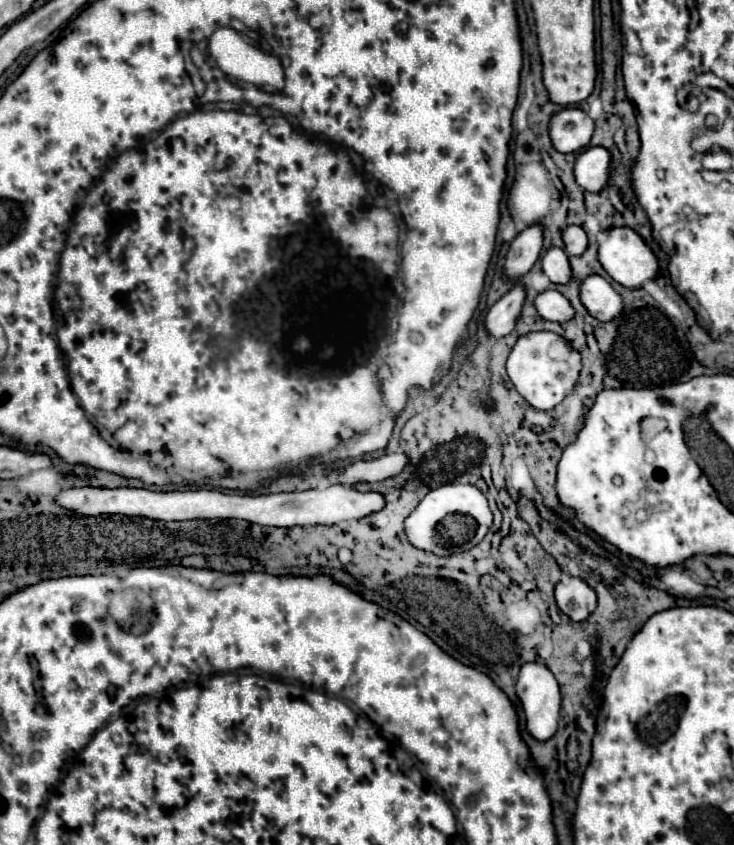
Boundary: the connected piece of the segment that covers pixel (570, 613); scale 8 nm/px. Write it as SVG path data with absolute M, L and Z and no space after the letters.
M564 576L556 586L558 608L574 622L586 620L596 608L594 590L574 576Z

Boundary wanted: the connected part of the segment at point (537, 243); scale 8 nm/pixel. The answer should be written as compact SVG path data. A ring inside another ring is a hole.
M534 224L524 232L520 232L510 244L508 254L504 258L504 268L502 268L504 278L516 280L524 276L540 258L540 252L542 252L542 226Z

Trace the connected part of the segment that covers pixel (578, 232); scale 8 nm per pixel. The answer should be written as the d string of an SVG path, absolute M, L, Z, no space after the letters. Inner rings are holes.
M566 226L562 230L562 240L564 240L564 252L570 256L582 254L588 244L586 232L580 226Z

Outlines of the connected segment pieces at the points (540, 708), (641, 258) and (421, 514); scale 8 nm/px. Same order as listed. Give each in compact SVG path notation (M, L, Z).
M538 662L524 664L516 678L516 696L524 708L528 734L536 738L538 742L550 740L558 730L558 718L560 718L560 690L558 690L558 682L554 674Z
M612 228L606 240L598 242L598 260L602 268L612 276L612 280L626 288L640 288L658 274L656 256L632 228Z
M446 484L422 498L422 502L406 518L404 532L414 548L432 552L436 556L450 556L454 552L466 552L482 542L490 526L492 512L488 508L488 500L476 486Z

